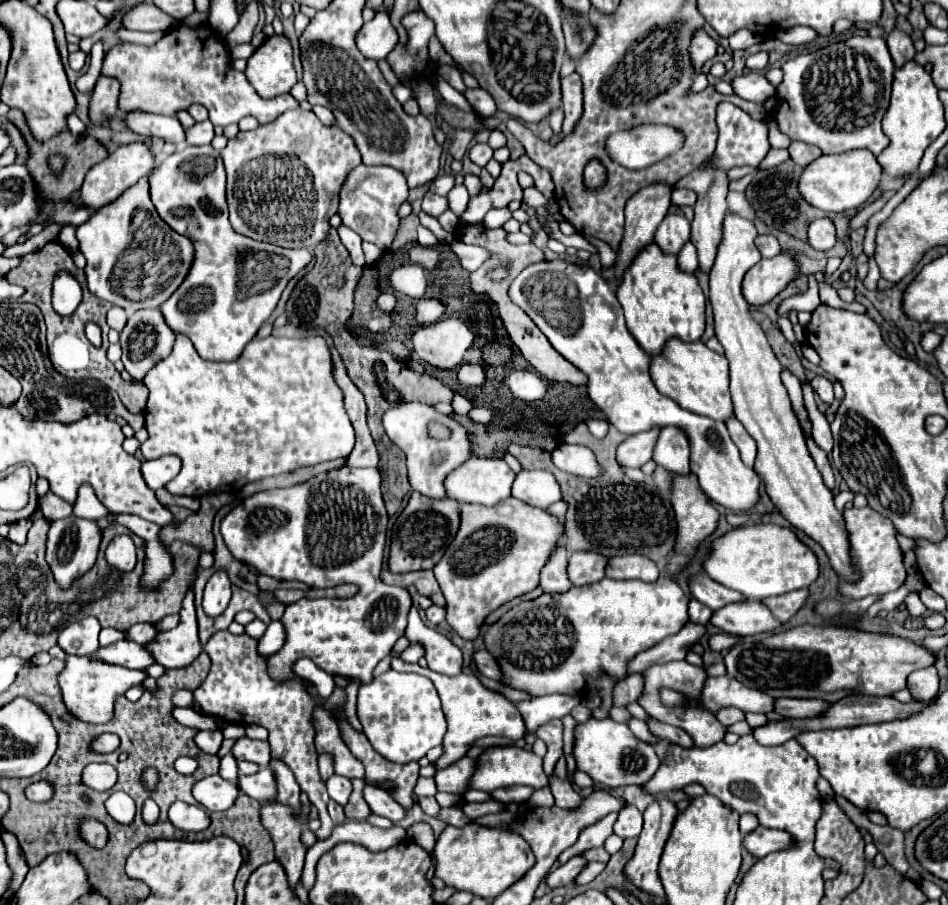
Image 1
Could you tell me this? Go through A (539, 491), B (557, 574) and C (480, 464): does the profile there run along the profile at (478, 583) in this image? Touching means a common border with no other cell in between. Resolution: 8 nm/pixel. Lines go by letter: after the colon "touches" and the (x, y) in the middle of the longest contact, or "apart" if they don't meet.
A: touches (529, 503)
B: touches (547, 562)
C: touches (485, 505)

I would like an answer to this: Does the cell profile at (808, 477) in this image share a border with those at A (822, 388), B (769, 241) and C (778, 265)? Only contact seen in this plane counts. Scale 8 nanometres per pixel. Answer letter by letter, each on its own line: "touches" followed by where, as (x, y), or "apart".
A: apart
B: touches (757, 247)
C: touches (742, 282)

